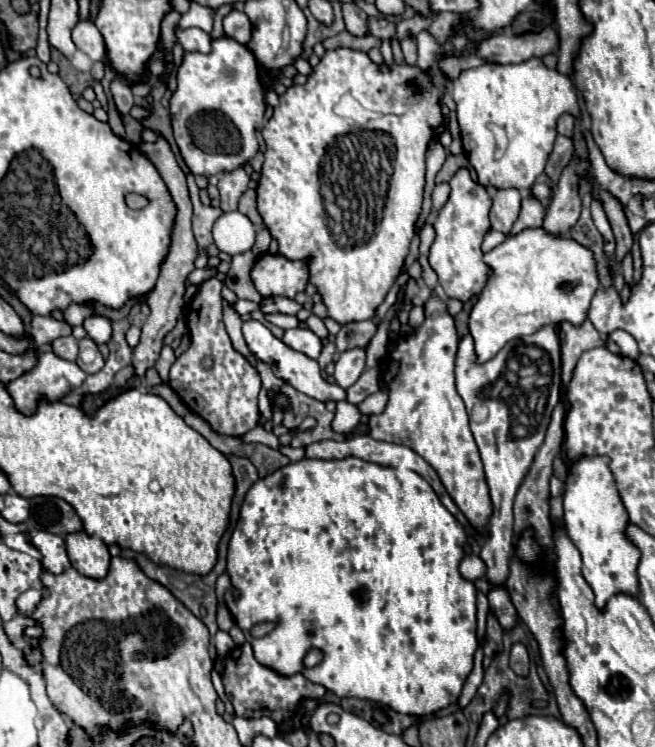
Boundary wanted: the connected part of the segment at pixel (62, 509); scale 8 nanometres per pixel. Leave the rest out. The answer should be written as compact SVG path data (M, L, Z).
M34 497L30 499L30 527L38 531L52 531L54 535L66 537L70 533L82 531L82 521L78 519L72 505L58 497Z

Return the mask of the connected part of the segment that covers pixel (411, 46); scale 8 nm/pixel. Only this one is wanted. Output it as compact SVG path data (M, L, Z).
M408 37L402 41L402 51L404 51L404 59L408 65L416 63L416 39Z

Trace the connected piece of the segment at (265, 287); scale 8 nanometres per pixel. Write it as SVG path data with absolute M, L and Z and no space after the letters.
M264 253L252 267L252 281L264 299L288 297L294 299L306 291L310 273L306 261L290 261L280 253Z

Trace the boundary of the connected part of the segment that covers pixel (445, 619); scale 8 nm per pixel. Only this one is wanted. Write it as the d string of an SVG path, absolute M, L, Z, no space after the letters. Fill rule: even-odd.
M348 457L348 459L340 459L340 461L302 459L302 461L290 463L290 465L282 467L282 469L278 469L278 471L266 475L264 479L256 481L256 483L252 485L252 489L248 491L248 495L246 495L246 499L244 499L244 503L242 503L242 509L240 509L240 519L238 519L238 523L236 523L236 529L234 529L232 539L230 539L230 545L228 545L228 575L230 575L232 589L238 591L238 597L234 597L234 593L228 589L228 591L226 591L226 597L224 597L224 599L226 599L226 607L230 609L234 621L238 623L238 627L244 631L246 641L252 645L256 661L258 661L260 665L264 665L264 667L274 669L278 675L288 677L288 675L304 673L304 669L306 669L306 667L304 667L304 655L306 655L312 647L318 647L318 649L322 649L324 659L322 659L320 665L308 669L308 677L306 677L308 681L326 687L328 691L336 693L338 697L358 697L358 699L378 701L378 703L384 703L384 705L392 707L394 711L400 711L400 713L406 713L406 715L432 715L432 713L436 713L436 711L440 711L440 709L444 709L444 707L448 707L448 705L452 705L452 703L458 701L458 697L460 697L460 693L462 693L462 685L464 685L466 677L468 677L470 671L472 671L472 659L474 659L476 649L478 649L478 641L476 641L476 587L474 587L472 581L464 579L464 577L460 575L460 571L458 571L458 565L460 565L460 561L462 561L462 557L464 557L464 549L462 549L464 543L466 543L466 533L464 533L462 525L448 513L448 509L440 503L438 495L432 491L432 487L430 487L420 475L416 475L416 473L412 473L412 471L398 471L398 469L394 469L394 467L382 467L382 465L378 465L378 463L370 463L370 461L356 459L356 457ZM258 623L274 623L274 627L272 627L272 631L270 631L268 635L264 635L264 637L252 637L250 629L252 629L254 625L258 625Z

